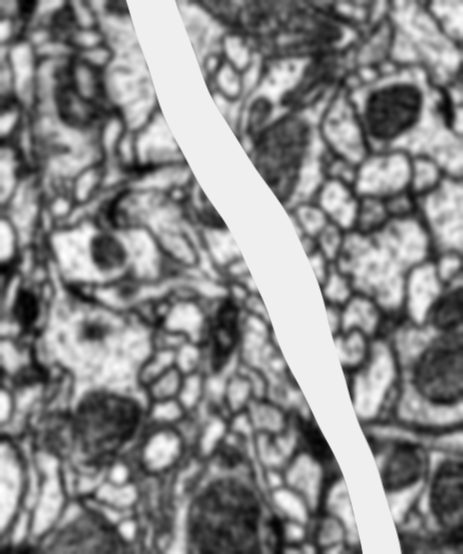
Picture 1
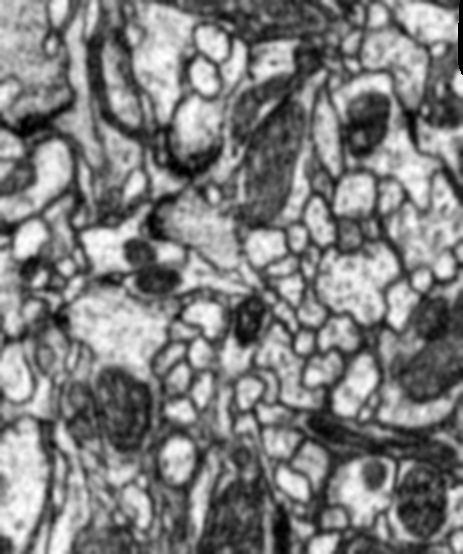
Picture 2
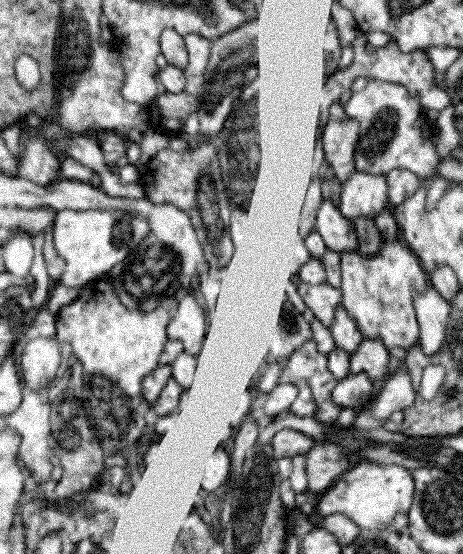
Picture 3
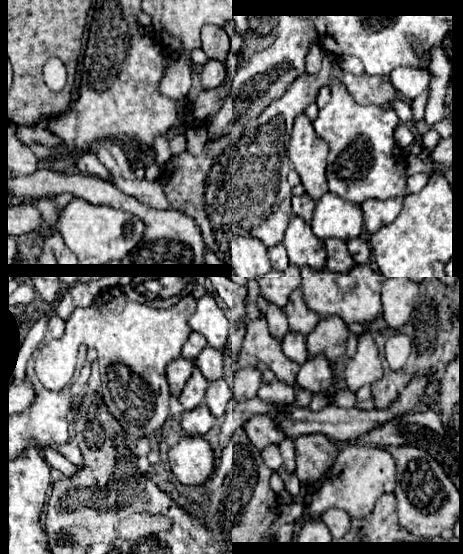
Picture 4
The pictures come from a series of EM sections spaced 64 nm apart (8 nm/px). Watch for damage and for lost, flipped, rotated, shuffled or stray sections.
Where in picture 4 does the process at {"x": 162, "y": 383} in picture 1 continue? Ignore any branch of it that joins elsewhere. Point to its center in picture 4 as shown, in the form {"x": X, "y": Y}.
{"x": 194, "y": 392}

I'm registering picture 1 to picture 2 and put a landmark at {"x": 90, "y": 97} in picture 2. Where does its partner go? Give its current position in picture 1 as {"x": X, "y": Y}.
{"x": 40, "y": 108}

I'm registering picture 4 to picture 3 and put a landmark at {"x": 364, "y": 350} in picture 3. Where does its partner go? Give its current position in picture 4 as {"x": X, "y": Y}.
{"x": 322, "y": 325}

